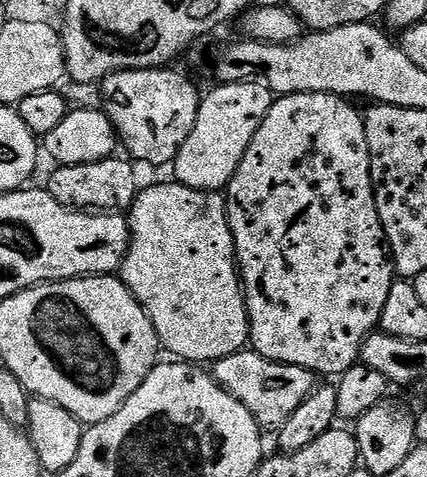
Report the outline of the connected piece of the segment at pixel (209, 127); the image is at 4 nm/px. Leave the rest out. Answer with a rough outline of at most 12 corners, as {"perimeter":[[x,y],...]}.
{"perimeter":[[220,83],[200,99],[174,179],[226,189],[277,99]]}

